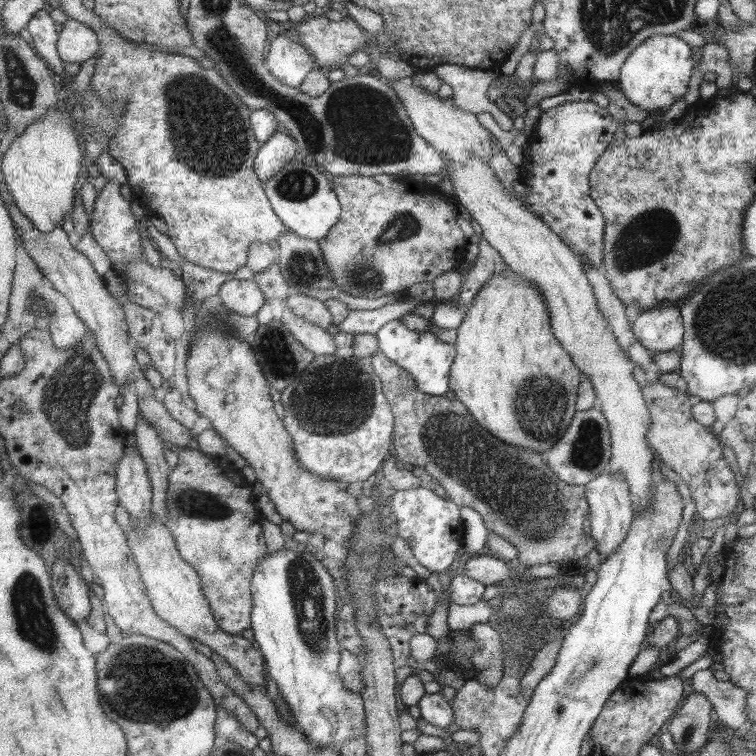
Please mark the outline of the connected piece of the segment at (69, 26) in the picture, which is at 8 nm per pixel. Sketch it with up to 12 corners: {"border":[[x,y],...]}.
{"border":[[71,18],[62,23],[56,51],[79,64],[94,56],[97,35]]}

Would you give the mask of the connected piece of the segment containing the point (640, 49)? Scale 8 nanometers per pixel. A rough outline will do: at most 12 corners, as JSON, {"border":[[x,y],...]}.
{"border":[[655,34],[629,53],[616,84],[649,113],[685,96],[688,43]]}

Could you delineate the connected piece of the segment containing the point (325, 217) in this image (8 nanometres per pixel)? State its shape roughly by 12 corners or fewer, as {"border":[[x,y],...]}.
{"border":[[315,164],[265,182],[289,233],[319,242],[343,212]]}

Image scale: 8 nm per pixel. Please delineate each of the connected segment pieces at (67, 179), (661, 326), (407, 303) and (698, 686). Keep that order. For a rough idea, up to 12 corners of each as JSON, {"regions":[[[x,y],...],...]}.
{"regions":[[[77,111],[16,135],[1,174],[14,206],[52,232],[82,166]],[[678,306],[647,310],[632,322],[652,353],[681,344]],[[408,295],[377,310],[351,310],[338,330],[375,333],[421,305]],[[709,669],[691,678],[719,724],[732,731],[747,720],[741,688]]]}

